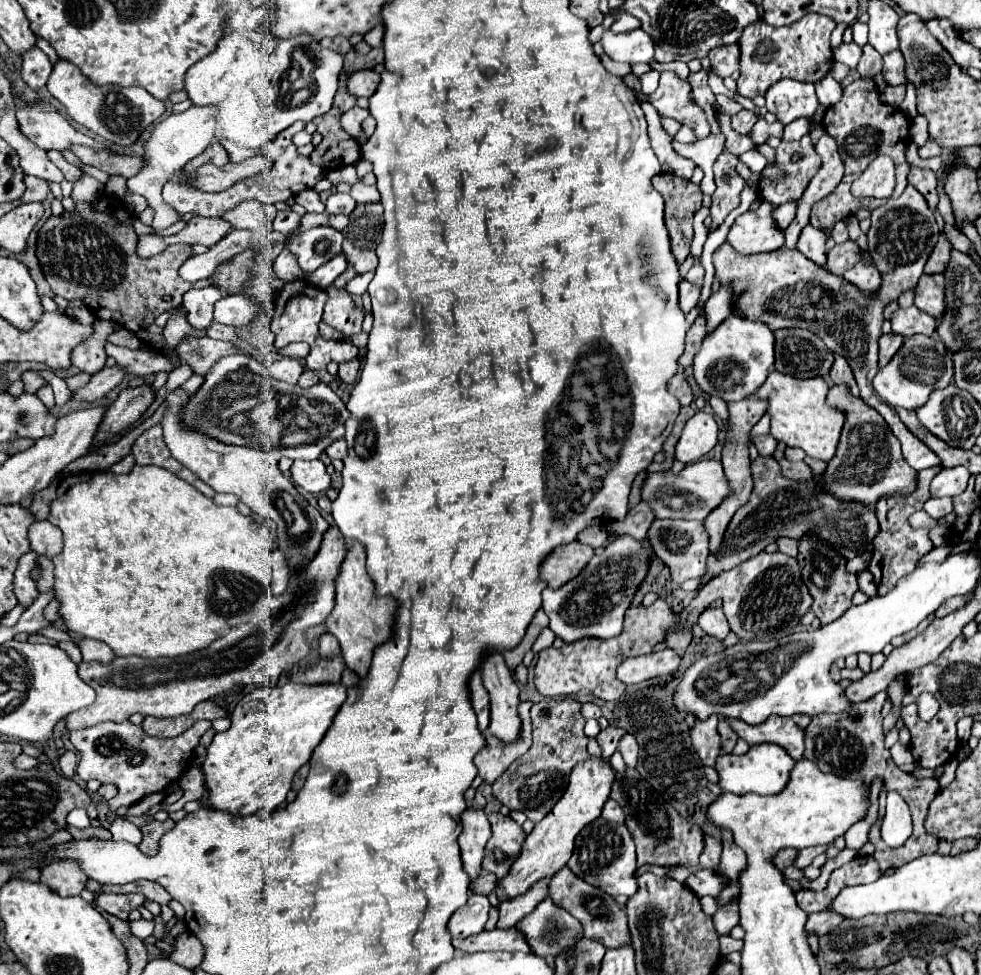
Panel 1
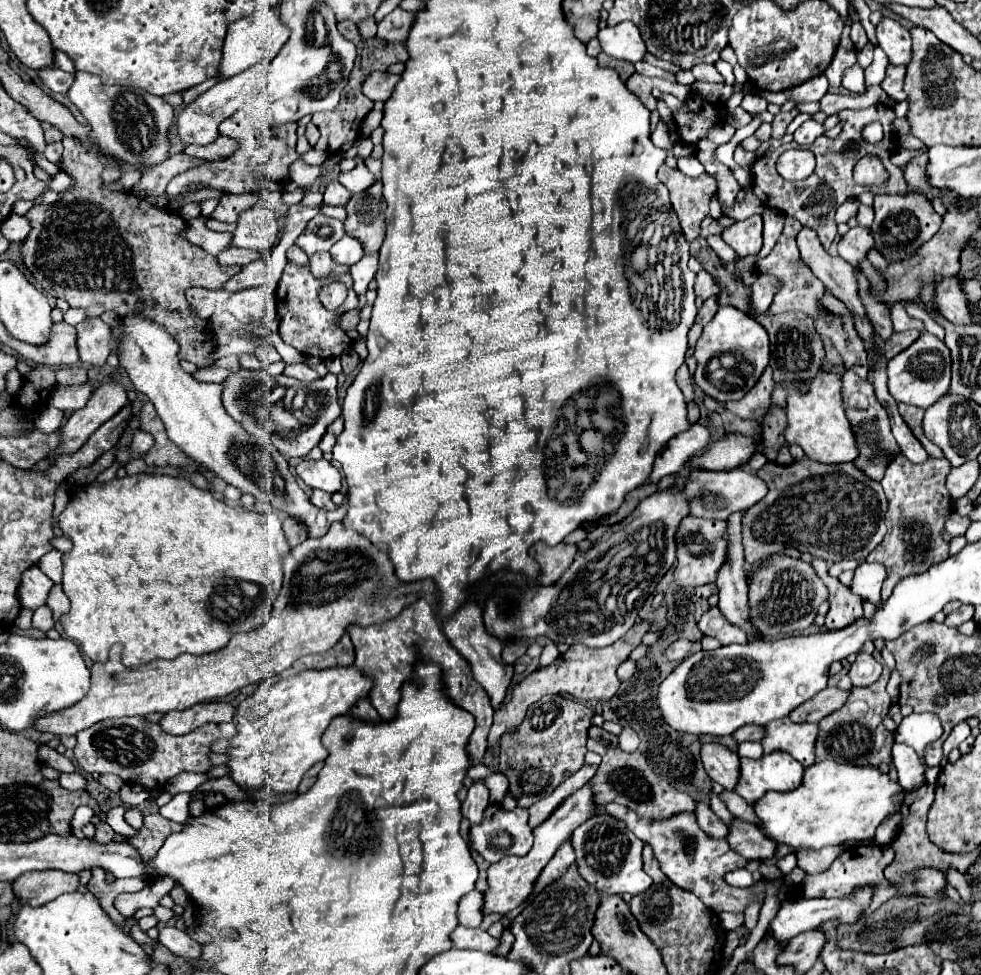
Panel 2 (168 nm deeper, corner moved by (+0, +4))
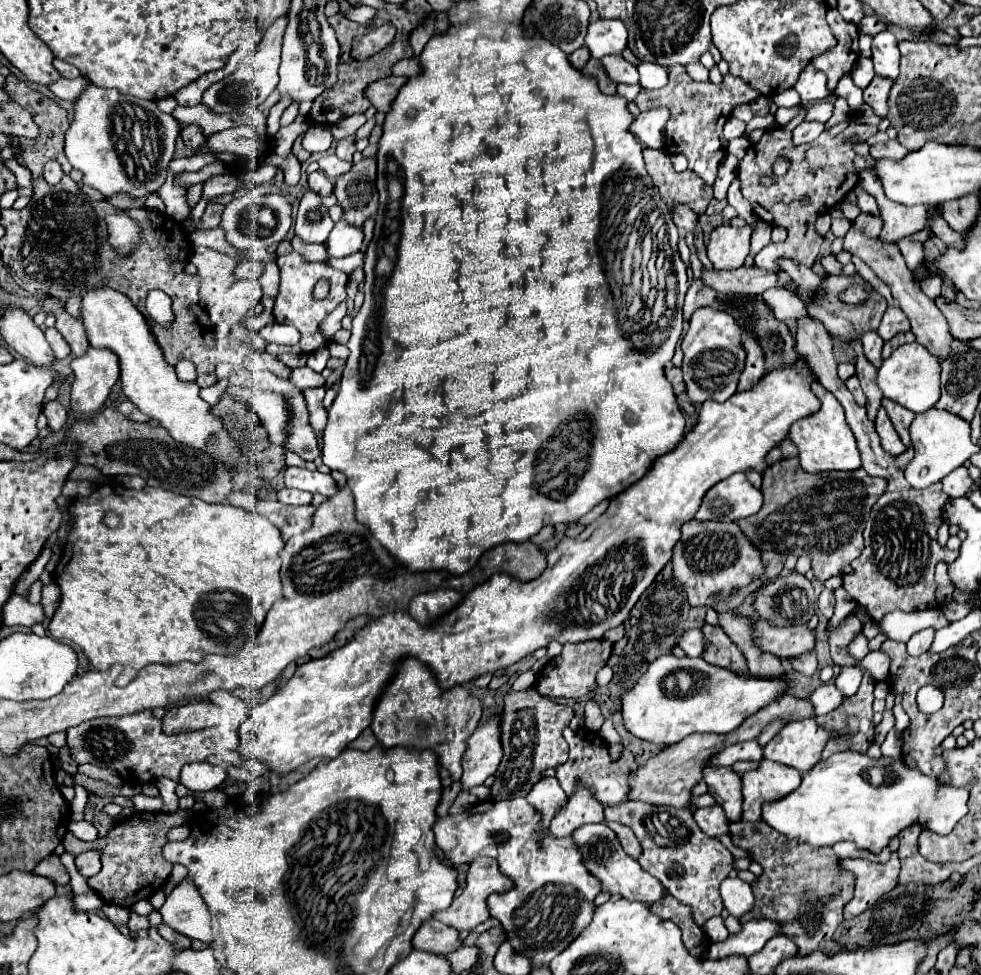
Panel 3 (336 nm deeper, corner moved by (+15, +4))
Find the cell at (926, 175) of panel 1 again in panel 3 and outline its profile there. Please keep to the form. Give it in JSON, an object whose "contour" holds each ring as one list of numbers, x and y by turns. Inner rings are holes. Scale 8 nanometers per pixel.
{"contour":[[888,140,886,144,878,144,870,148,870,154,874,160,882,160,882,158,890,158,890,160,900,160,908,154,908,150,904,146,900,146,898,140]]}

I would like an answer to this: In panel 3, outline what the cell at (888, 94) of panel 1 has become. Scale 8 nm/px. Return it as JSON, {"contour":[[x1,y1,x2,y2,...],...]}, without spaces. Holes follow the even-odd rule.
{"contour":[[802,104,792,106,792,108,778,108,778,110,776,110,776,122,778,122,780,126,784,126,784,124,788,124,794,116,798,116,798,112,804,110,804,108,806,108,806,106,802,106]]}

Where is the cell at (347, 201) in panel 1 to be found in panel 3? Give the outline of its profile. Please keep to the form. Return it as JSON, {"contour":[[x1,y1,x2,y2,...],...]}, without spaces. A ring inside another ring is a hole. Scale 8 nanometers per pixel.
{"contour":[[312,172,308,176,308,186,310,190,314,190,318,196,330,196,334,192,332,182,328,182,328,178,324,178,322,172]]}

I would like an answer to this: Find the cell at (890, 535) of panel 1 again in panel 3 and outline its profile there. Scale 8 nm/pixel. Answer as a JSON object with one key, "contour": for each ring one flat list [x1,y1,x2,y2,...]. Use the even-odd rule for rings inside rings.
{"contour":[[810,316,798,320,798,332,796,332,796,350,808,364,808,368,814,372,816,380,830,390,838,402,842,404,846,412,846,422,850,430,856,436,858,450,862,456,862,468,870,476,886,476,888,488,882,494,882,498,874,504,874,510,870,514,870,520,864,530,864,542,866,548,856,558,852,566,852,574,844,576,844,590,862,606,868,608,868,614,872,620,880,620,886,612,892,610,924,610,924,608,934,608,934,566,936,562,952,562,956,558,954,552,942,550,936,542,936,530,938,522,942,522,942,506,946,504,948,496,942,492,940,484,934,484,932,488,926,490,916,490,908,486,904,480,904,470,908,462,914,456,914,450,908,448,900,456,886,454,880,446,880,438,876,434,874,422,868,420,866,408,858,406,844,386,844,382,836,376,836,360,832,356,832,342,828,338,826,328,822,326,820,320,814,320]]}

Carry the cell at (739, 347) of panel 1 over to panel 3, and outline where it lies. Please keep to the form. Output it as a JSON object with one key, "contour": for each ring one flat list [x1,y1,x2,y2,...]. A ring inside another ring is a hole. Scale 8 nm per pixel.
{"contour":[[716,308,696,310,688,322,688,332,682,338,682,352,682,372,692,404,702,404,704,400,726,402,736,392,746,362,746,350,742,344,742,330,730,314]]}

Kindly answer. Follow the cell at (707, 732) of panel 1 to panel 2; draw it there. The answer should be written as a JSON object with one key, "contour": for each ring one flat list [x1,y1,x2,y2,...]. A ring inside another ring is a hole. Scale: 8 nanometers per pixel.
{"contour":[[703,744,701,758,713,782,721,784,725,790,735,790,739,782,739,756,735,752,719,744]]}

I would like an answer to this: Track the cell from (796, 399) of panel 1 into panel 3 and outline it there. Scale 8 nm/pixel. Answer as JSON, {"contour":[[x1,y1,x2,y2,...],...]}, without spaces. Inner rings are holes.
{"contour":[[820,382,812,384,812,392,820,400,820,410,816,414,810,414,806,418,796,420,790,430,788,438,796,444,798,448,798,460,800,466,808,472,824,472,824,470,856,470,860,468,860,454,856,448,854,434,850,426,844,420,844,410,840,402,834,398,832,392,828,392]]}

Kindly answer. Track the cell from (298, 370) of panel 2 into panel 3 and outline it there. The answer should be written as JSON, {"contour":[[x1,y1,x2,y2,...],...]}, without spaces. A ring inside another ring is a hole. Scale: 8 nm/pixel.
{"contour":[[308,366,302,368,294,368,290,370,290,378,288,378,298,390,306,390,306,388,316,388,316,386,324,386,324,376,310,370]]}

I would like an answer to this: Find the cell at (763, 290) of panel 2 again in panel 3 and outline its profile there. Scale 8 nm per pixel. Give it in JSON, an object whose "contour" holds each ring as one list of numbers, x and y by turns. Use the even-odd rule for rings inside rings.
{"contour":[[862,114,854,116,856,120,852,120,838,136,826,138,826,140,816,140,812,142,806,152,804,152,804,162,800,164,800,146,780,146,778,152,786,154,792,162,792,168,788,170,788,174,784,178,776,178,774,184,764,186,760,182,762,176,768,176,768,168,770,168,770,158,768,158,768,132,760,138,760,142,748,148,746,156,740,160,738,166,738,178,740,178,740,188,744,198,752,204,754,214,772,224,772,226,784,226,788,230,788,238,784,244,780,246,768,246,764,250,760,250,754,258,754,268,762,268,762,270,772,270,778,272,778,260,796,260,804,266,812,266,820,244,822,244,822,236,816,232,816,220,820,214,826,214,834,204,838,204,840,200,846,198,846,194,858,184,858,170,854,164,856,152,852,150,850,144,844,144,846,138,854,136,854,140,858,144,864,144,870,136,874,136,878,132,878,126,872,124,864,124,860,118]]}

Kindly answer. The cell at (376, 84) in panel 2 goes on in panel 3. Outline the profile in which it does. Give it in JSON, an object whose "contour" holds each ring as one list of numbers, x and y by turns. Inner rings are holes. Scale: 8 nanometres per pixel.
{"contour":[[386,76,386,78,380,78,376,82,370,82,364,90,366,98,372,102,372,106,380,112,388,112,390,110,390,102,392,98,398,94,398,88,406,82,406,78,400,78,400,76]]}

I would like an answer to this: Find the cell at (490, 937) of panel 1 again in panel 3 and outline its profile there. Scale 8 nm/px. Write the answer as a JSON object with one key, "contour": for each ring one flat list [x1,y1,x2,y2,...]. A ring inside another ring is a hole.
{"contour":[[434,918,424,922,418,932,412,938,412,944,416,950,428,950,436,954,450,954,464,946,464,940,460,938,460,932,452,926,446,926]]}

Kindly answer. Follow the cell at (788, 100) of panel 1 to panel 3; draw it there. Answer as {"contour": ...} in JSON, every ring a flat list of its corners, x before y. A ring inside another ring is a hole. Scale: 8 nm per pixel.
{"contour":[[808,64,804,68,804,72,800,74,794,90,800,94,802,102,806,102,806,104,812,104,812,102,822,100,822,98,832,94,826,88,826,76,820,70,816,70,812,64]]}

